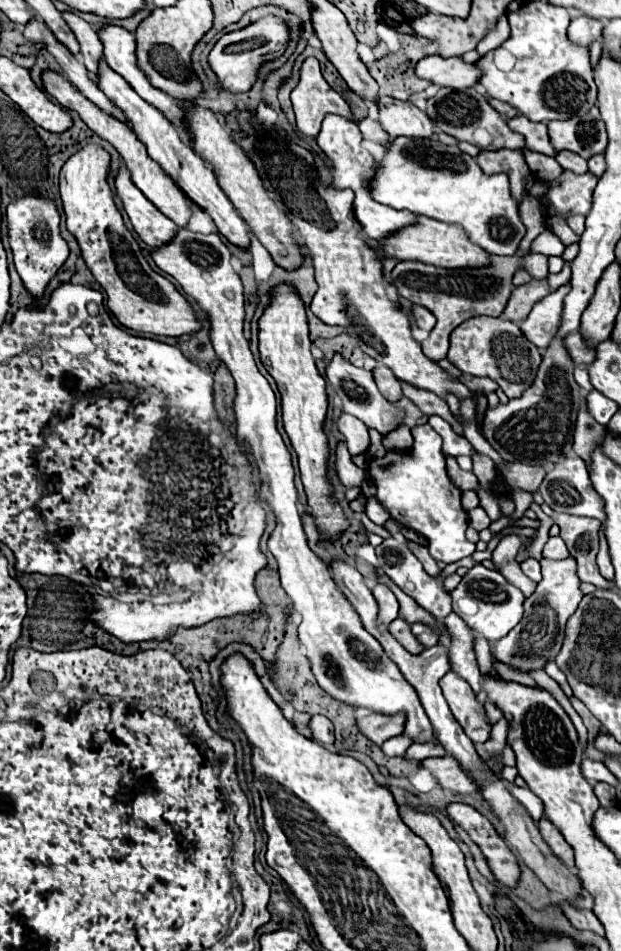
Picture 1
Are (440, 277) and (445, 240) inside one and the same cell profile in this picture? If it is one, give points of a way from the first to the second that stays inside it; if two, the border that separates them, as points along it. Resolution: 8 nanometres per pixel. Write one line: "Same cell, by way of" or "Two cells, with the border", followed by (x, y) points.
Two cells, with the border (400, 261), (418, 261), (423, 262), (424, 264), (439, 266), (447, 269), (473, 269), (480, 266), (486, 267), (487, 265), (489, 265), (489, 254)

